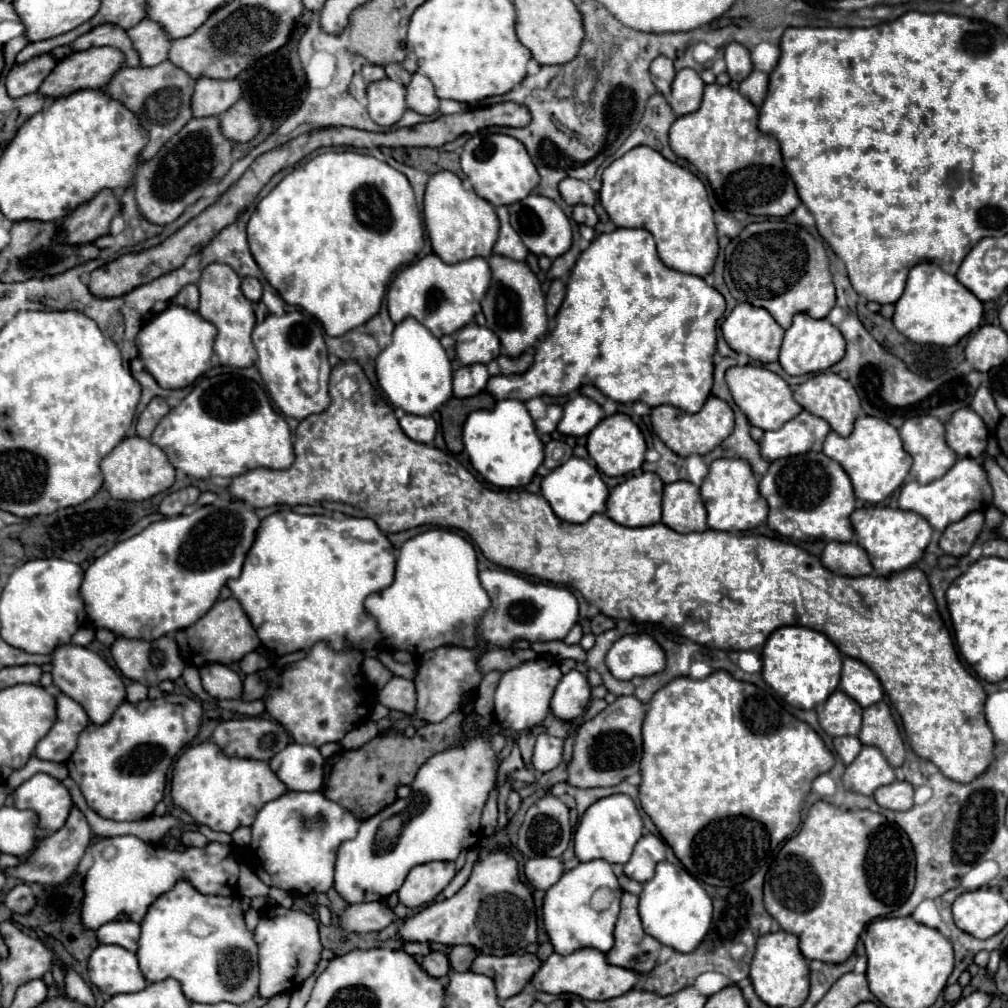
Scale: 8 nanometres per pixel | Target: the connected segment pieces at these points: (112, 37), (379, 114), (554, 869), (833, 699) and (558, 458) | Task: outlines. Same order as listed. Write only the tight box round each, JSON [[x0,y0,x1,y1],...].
[[50,24,140,66],[368,78,406,126],[524,858,564,890],[820,690,862,736],[544,440,572,468]]

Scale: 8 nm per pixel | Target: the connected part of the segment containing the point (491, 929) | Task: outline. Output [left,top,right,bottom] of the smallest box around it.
[398,850,536,956]

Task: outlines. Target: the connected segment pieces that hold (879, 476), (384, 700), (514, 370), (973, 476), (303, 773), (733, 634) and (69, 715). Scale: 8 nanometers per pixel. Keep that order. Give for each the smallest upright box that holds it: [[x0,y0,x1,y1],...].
[[824,416,912,504],[376,676,416,714],[496,352,532,374],[898,458,992,532],[270,742,324,792],[228,362,994,782],[34,694,88,762]]

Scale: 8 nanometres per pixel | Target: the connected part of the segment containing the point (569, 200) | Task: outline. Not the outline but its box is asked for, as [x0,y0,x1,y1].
[558,178,596,206]

